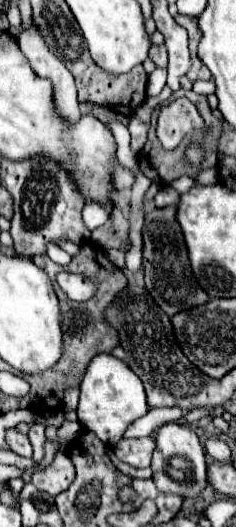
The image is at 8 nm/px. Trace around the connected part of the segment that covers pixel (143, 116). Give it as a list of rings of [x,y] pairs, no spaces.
[[[166,85],[160,92],[158,97],[148,97],[146,103],[130,117],[130,125],[128,129],[132,131],[132,151],[140,151],[146,143],[146,137],[148,137],[148,129],[150,129],[150,117],[152,117],[152,111],[156,109],[156,105],[160,105],[168,100],[170,97],[170,89]]]

